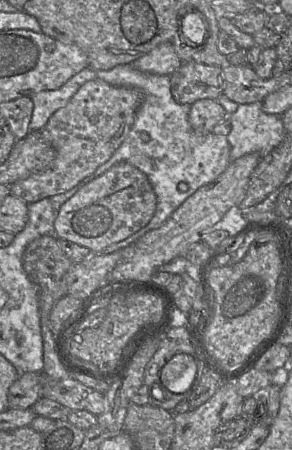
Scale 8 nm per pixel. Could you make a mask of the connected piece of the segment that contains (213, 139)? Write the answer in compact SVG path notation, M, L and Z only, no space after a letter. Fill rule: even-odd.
M131 64L117 65L110 70L99 70L96 74L98 79L113 86L140 90L143 94L142 104L136 112L134 123L127 137L110 159L72 189L50 197L50 201L54 210L58 212L79 189L120 162L128 162L142 171L157 197L155 214L145 227L128 238L108 246L102 252L102 254L109 254L131 245L150 230L160 227L196 190L215 181L230 164L230 144L227 136L213 133L202 134L192 128L189 122L190 105L180 104L174 100L169 76L145 73ZM143 131L149 135L149 141L144 143L139 140L138 136ZM180 182L187 183L186 191L178 189Z

